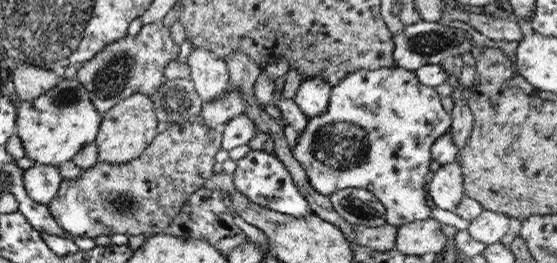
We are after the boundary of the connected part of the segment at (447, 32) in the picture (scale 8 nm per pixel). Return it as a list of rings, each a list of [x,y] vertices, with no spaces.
[[[419,20],[413,24],[403,25],[401,33],[392,35],[393,52],[392,61],[395,67],[414,71],[416,68],[425,65],[441,64],[442,60],[449,56],[457,56],[467,52],[481,42],[479,38],[469,35],[464,30],[450,28],[447,24],[437,22],[427,22]]]

